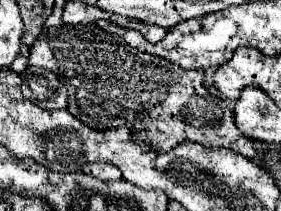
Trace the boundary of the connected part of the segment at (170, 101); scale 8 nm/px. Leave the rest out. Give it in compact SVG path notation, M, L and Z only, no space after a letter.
M47 19L47 21L45 21L45 27L43 27L43 31L41 31L41 35L35 39L35 43L33 43L33 47L31 47L29 65L45 67L45 69L57 73L57 77L61 77L61 83L65 85L65 89L67 89L67 93L69 93L69 107L67 107L69 113L71 113L73 117L81 119L81 121L83 121L85 125L89 125L91 129L101 131L101 129L113 129L113 127L117 127L117 125L129 123L129 125L133 125L133 133L135 133L135 139L137 139L137 141L149 143L149 145L153 145L155 149L161 149L161 151L173 149L173 145L177 145L177 143L181 143L181 141L187 139L187 141L201 143L201 145L205 145L205 147L229 147L229 149L237 151L239 155L243 155L243 157L247 157L247 159L251 159L251 161L259 155L259 145L257 145L257 141L245 137L245 135L235 127L235 123L233 123L235 115L233 115L233 109L229 107L229 103L223 101L223 99L219 99L219 97L215 97L215 95L211 95L211 93L205 89L205 85L203 85L205 71L203 71L203 69L197 69L197 71L193 71L193 73L183 73L183 69L177 69L177 65L169 65L169 61L161 61L161 57L149 57L149 53L141 53L141 51L133 49L131 45L125 45L125 41L123 41L121 37L117 37L117 35L113 35L113 33L105 33L103 29L97 29L95 25L69 25L69 23L63 23L61 19Z

